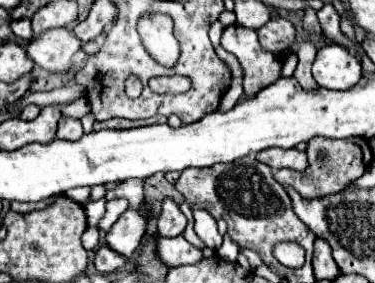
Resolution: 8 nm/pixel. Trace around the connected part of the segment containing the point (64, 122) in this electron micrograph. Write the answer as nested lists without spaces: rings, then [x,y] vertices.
[[[61,117],[59,119],[59,129],[57,129],[57,137],[59,139],[67,139],[67,141],[75,141],[83,135],[83,127],[79,119],[71,119],[71,117]]]

